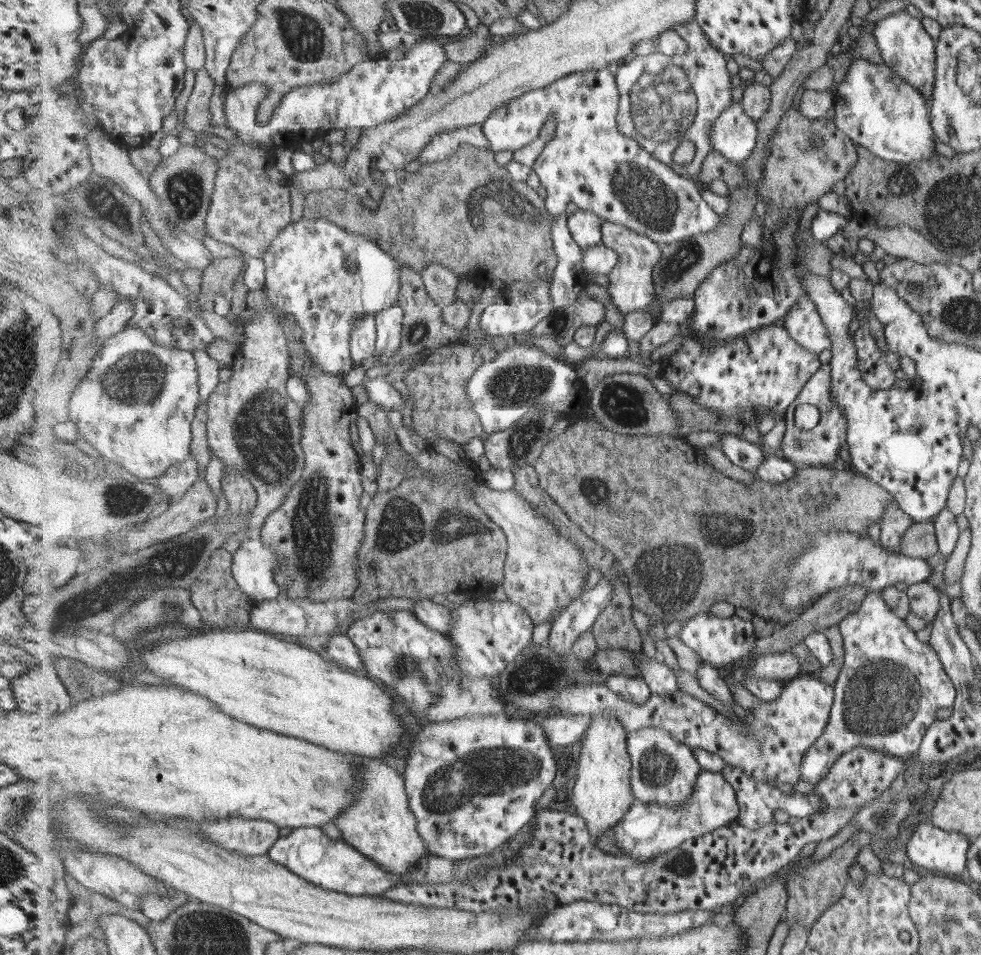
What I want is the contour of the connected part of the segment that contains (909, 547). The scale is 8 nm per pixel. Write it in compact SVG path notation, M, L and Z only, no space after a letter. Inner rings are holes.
M932 521L912 522L899 542L899 554L926 559L937 552Z

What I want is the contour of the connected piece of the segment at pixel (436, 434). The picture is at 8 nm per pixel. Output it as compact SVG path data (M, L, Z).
M451 339L431 353L419 367L405 375L406 388L414 405L414 430L427 441L428 446L433 447L437 438L448 438L465 447L469 440L483 434L484 426L473 410L467 389L467 382L483 364L483 354L478 348L468 344L455 344Z

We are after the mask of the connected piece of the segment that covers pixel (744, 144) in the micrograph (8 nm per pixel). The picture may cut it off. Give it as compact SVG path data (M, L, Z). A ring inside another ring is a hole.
M732 102L710 129L712 150L737 164L751 157L757 140L756 121L746 114L741 102Z

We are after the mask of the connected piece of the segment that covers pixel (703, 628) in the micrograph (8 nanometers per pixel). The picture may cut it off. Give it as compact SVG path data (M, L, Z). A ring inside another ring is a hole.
M700 613L689 621L679 632L679 638L702 657L702 660L720 670L733 666L737 660L751 656L757 644L757 636L751 620L732 616L728 619L715 618L713 614Z

